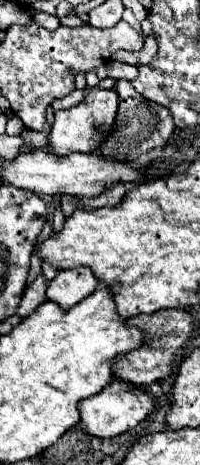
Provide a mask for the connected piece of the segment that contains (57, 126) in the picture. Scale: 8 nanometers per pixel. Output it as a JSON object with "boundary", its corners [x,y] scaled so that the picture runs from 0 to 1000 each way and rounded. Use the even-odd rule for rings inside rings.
{"boundary":[[[445,189],[425,215],[345,237],[285,237],[275,262],[245,288],[235,318],[285,335],[335,335],[365,327],[485,327],[565,280],[585,249],[585,198],[515,189]]]}

